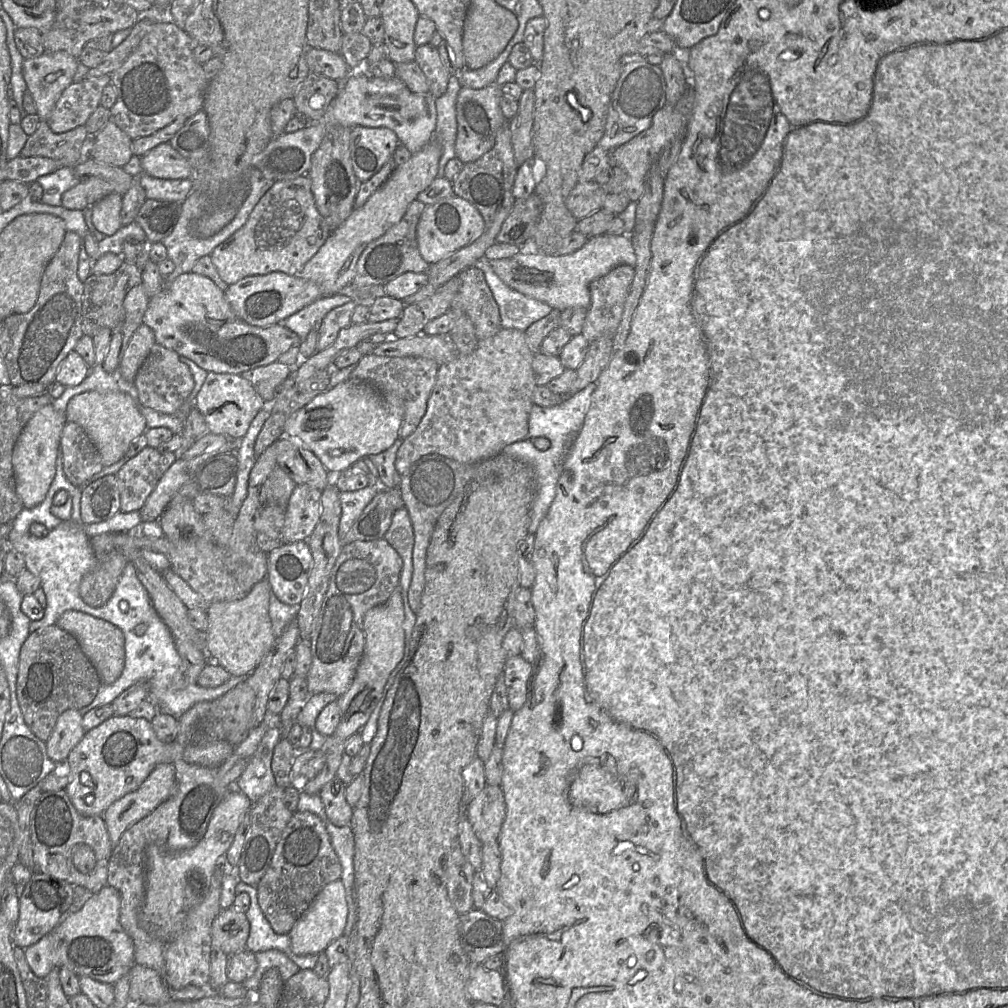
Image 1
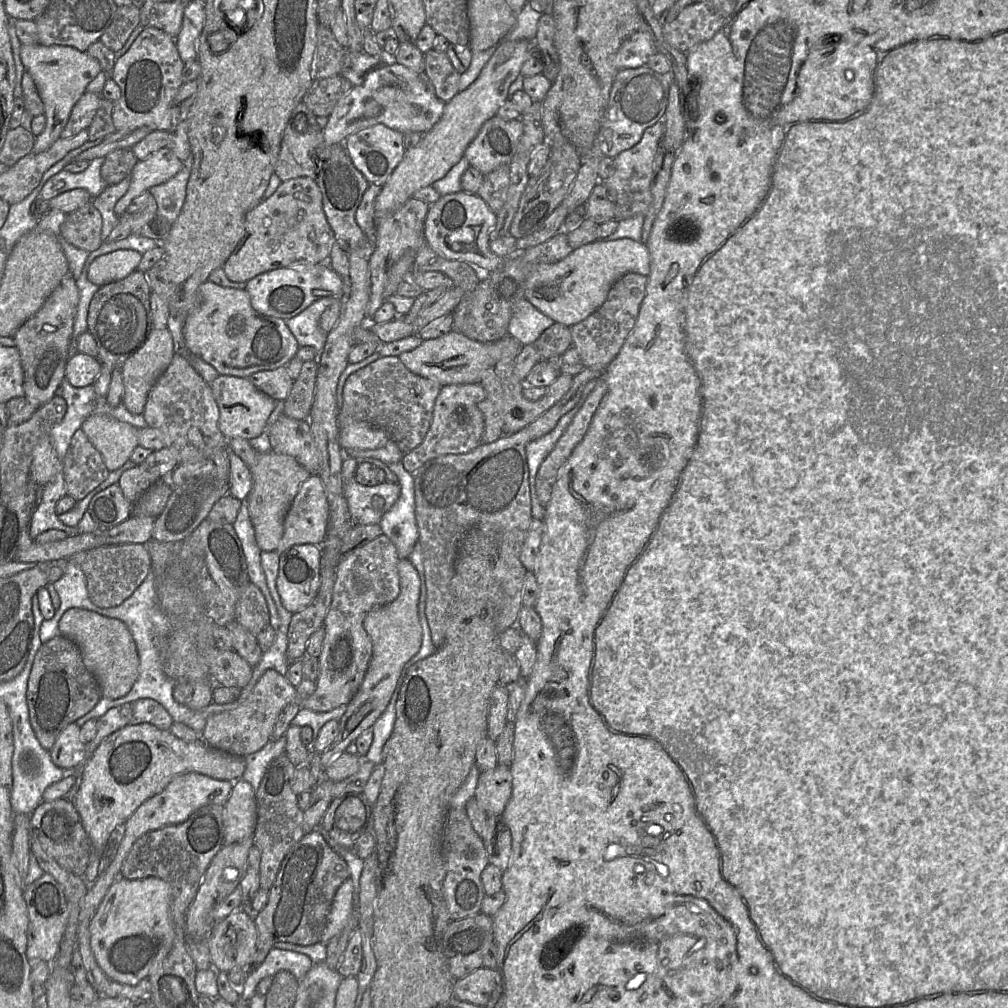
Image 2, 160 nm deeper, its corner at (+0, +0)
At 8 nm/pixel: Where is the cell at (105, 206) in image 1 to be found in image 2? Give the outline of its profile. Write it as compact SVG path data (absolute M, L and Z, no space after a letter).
M163 148L143 161L139 161L132 173L126 194L116 203L114 211L118 216L127 213L131 202L151 187L166 183L183 167L183 162L169 149Z

